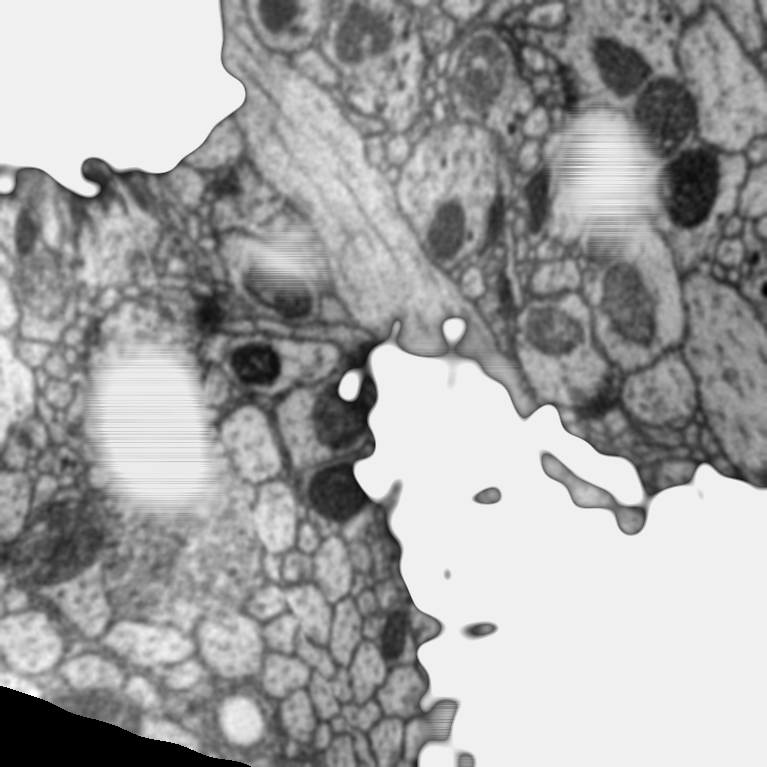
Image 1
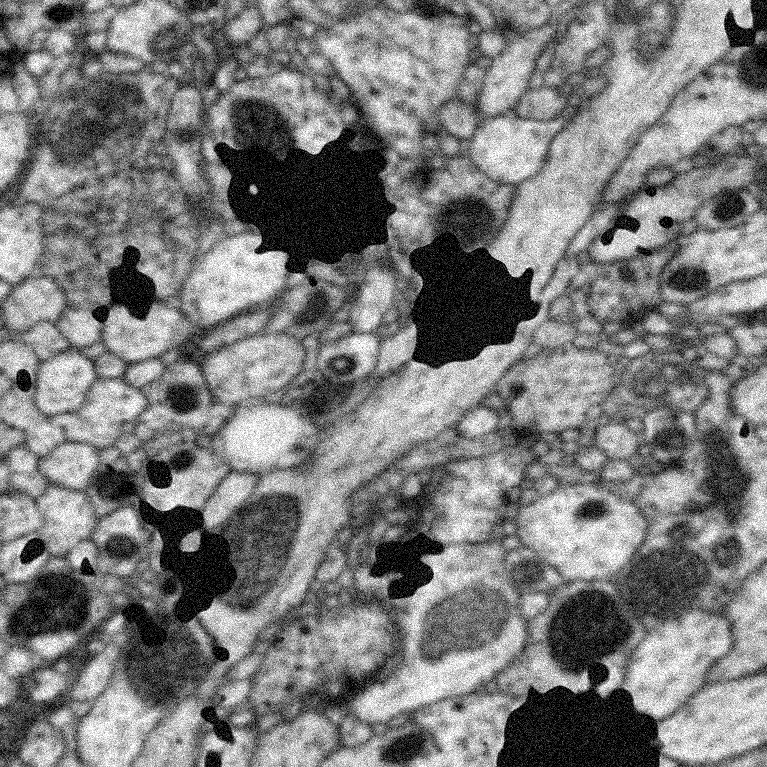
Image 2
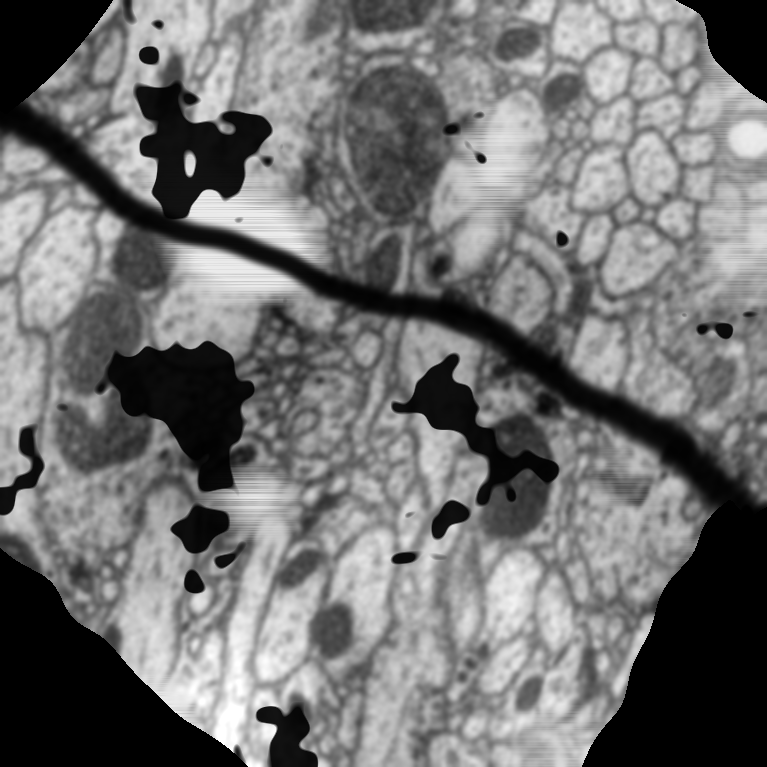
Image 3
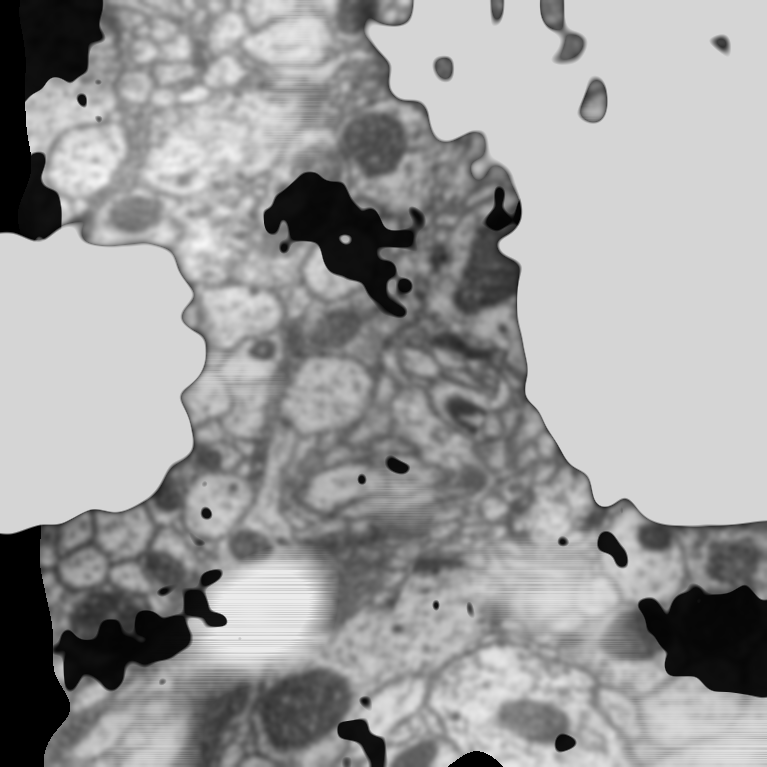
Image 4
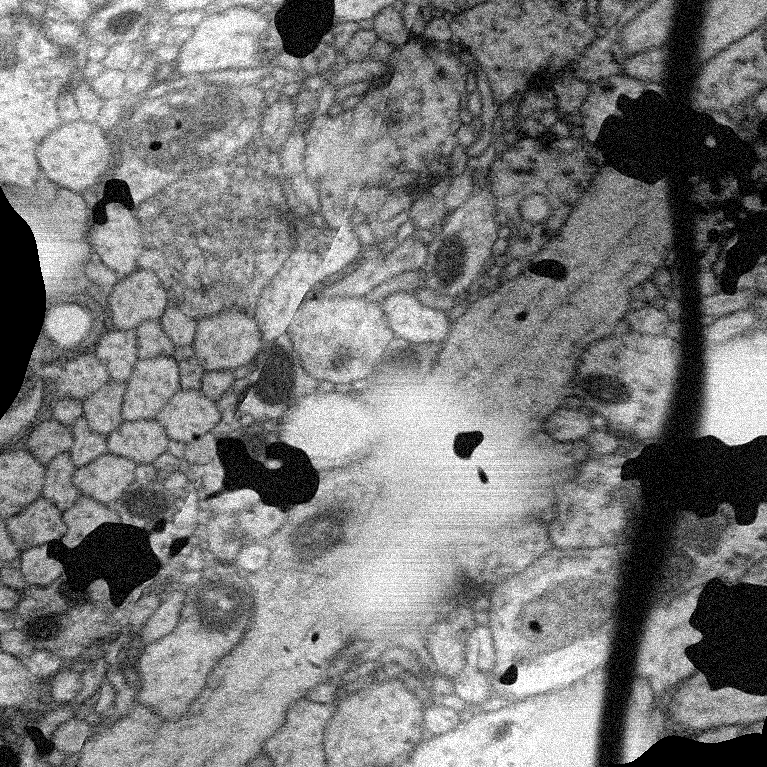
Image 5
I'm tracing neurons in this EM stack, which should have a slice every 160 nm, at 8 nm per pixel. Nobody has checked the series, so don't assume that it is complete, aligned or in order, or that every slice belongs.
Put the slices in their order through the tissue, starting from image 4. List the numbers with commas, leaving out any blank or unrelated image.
4, 3, 2, 5, 1

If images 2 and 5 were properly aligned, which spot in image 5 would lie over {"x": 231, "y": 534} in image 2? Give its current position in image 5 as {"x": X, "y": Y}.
{"x": 295, "y": 522}

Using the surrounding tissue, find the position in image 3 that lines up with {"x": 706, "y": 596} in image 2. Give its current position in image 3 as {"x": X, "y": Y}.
{"x": 54, "y": 370}

